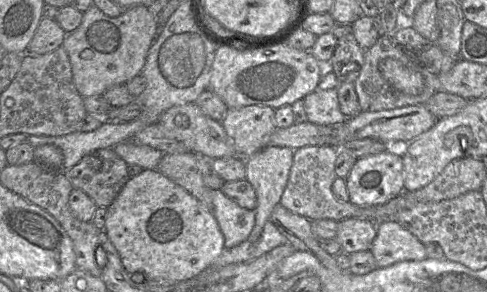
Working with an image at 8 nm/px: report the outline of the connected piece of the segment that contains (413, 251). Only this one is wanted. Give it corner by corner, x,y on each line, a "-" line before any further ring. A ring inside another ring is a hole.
396,221
377,224
377,236
370,251
380,268
397,262
421,261
428,258
425,244

